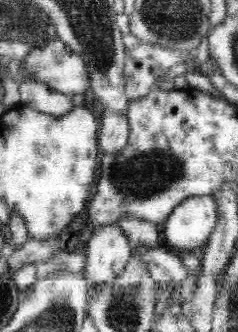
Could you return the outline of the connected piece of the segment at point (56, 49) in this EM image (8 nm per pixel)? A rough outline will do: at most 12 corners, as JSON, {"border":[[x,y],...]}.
{"border":[[60,39],[34,47],[22,80],[90,92],[87,64]]}

